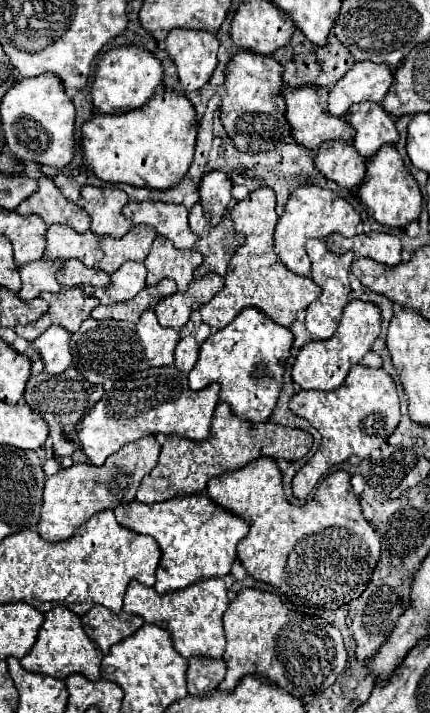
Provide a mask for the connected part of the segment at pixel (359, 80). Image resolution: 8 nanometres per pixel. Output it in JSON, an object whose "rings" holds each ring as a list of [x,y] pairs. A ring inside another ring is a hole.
{"rings":[[[359,61],[329,89],[329,113],[343,117],[345,111],[355,103],[381,103],[391,83],[393,73],[387,65]]]}

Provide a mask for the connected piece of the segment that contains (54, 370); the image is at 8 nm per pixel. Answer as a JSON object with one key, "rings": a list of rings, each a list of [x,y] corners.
{"rings":[[[49,327],[39,339],[35,339],[33,345],[43,359],[47,373],[51,375],[63,373],[73,363],[69,341],[71,333],[63,331],[61,327]]]}

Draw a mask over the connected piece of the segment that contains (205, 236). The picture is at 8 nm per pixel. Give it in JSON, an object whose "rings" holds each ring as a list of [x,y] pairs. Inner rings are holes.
{"rings":[[[195,203],[189,211],[189,225],[199,235],[199,241],[195,243],[195,249],[203,253],[203,263],[195,269],[195,277],[217,273],[225,275],[229,259],[235,255],[235,251],[245,243],[245,235],[237,233],[233,229],[233,223],[229,217],[223,217],[219,225],[211,225],[201,211],[201,203]]]}

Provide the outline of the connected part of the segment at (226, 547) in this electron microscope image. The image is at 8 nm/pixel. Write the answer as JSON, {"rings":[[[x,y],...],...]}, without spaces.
{"rings":[[[207,493],[177,495],[175,499],[153,505],[131,501],[115,507],[115,517],[123,527],[151,535],[159,543],[161,563],[157,567],[157,593],[185,589],[203,579],[227,575],[237,559],[237,543],[249,531],[249,525],[241,515],[233,515],[229,509],[213,503]]]}

